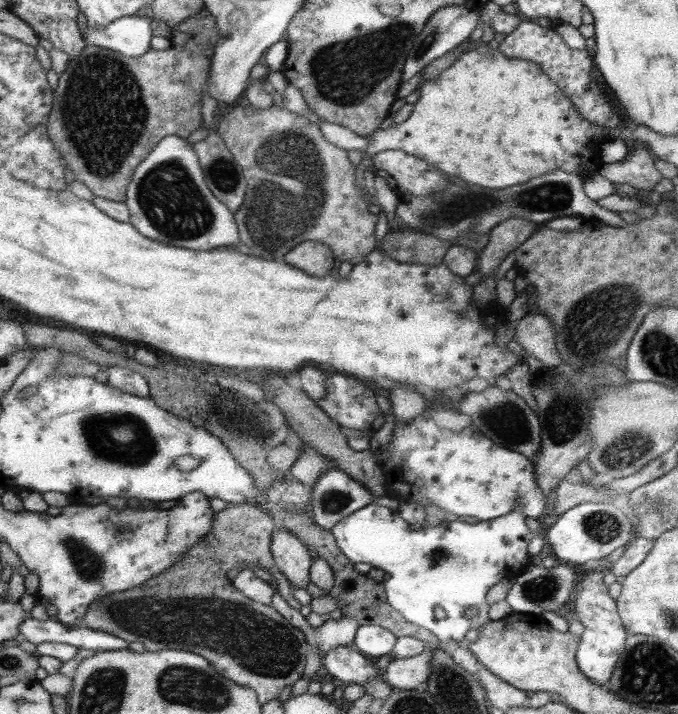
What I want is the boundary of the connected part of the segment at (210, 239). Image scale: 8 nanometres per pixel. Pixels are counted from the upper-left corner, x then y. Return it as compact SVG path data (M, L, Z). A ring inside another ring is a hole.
M165 136L136 167L127 187L129 224L140 235L188 250L210 250L236 244L239 233L234 214L214 197L203 177L193 145L181 136Z

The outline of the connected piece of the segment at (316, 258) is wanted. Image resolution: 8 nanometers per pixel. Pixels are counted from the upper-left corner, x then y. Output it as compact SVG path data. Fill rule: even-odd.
M305 240L284 256L284 262L300 268L310 276L324 278L334 267L335 261L329 246L315 240Z

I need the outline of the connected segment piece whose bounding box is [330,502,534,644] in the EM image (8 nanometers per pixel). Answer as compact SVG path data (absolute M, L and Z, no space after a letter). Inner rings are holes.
M372 502L345 516L340 522L331 528L338 548L346 558L352 562L367 562L373 567L384 570L390 574L390 578L384 581L387 601L412 624L427 628L435 634L442 644L452 642L459 643L465 638L466 633L472 629L480 629L490 621L488 609L491 604L486 601L486 593L489 588L502 580L502 578L515 578L528 564L528 543L534 537L534 533L526 525L526 516L523 506L517 502L512 512L499 516L492 520L455 520L444 521L440 525L426 525L421 530L412 530L397 511L380 506ZM442 606L445 610L445 618L436 618L434 608ZM474 606L478 608L476 617L466 617L465 608Z

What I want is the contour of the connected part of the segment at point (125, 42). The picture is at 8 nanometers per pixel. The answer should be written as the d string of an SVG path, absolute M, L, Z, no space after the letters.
M142 14L124 16L100 28L88 26L82 36L88 45L107 48L124 56L136 58L151 48L151 21Z

